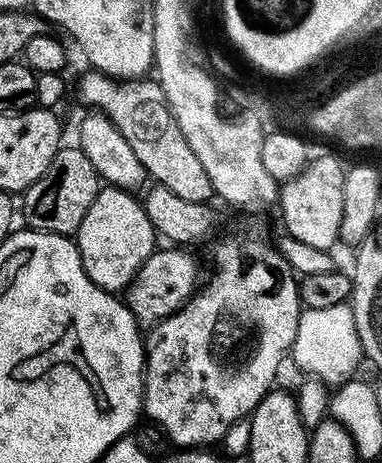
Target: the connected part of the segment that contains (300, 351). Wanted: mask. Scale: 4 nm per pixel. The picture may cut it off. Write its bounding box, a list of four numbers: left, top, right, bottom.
[290,303,363,388]

